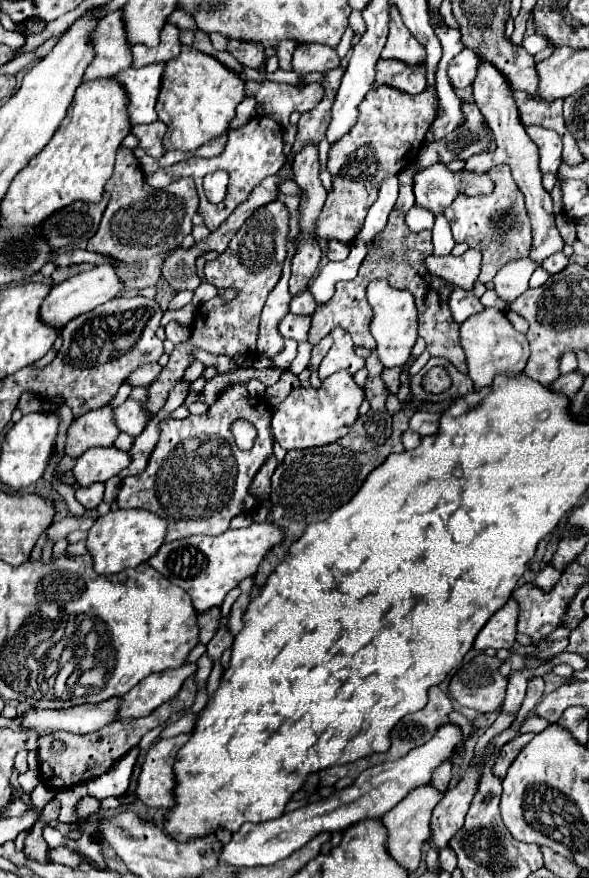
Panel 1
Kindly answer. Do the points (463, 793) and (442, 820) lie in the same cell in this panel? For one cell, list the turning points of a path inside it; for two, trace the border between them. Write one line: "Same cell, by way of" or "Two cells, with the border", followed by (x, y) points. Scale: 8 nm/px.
Same cell, by way of (456, 810)

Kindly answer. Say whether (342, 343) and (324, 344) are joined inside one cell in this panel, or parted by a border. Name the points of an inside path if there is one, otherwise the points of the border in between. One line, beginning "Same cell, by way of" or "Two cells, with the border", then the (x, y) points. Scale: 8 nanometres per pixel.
Two cells, with the border (317, 370), (319, 368), (319, 365), (321, 364), (321, 361), (323, 360), (323, 357), (327, 355), (329, 349), (331, 348), (332, 337), (330, 336)

